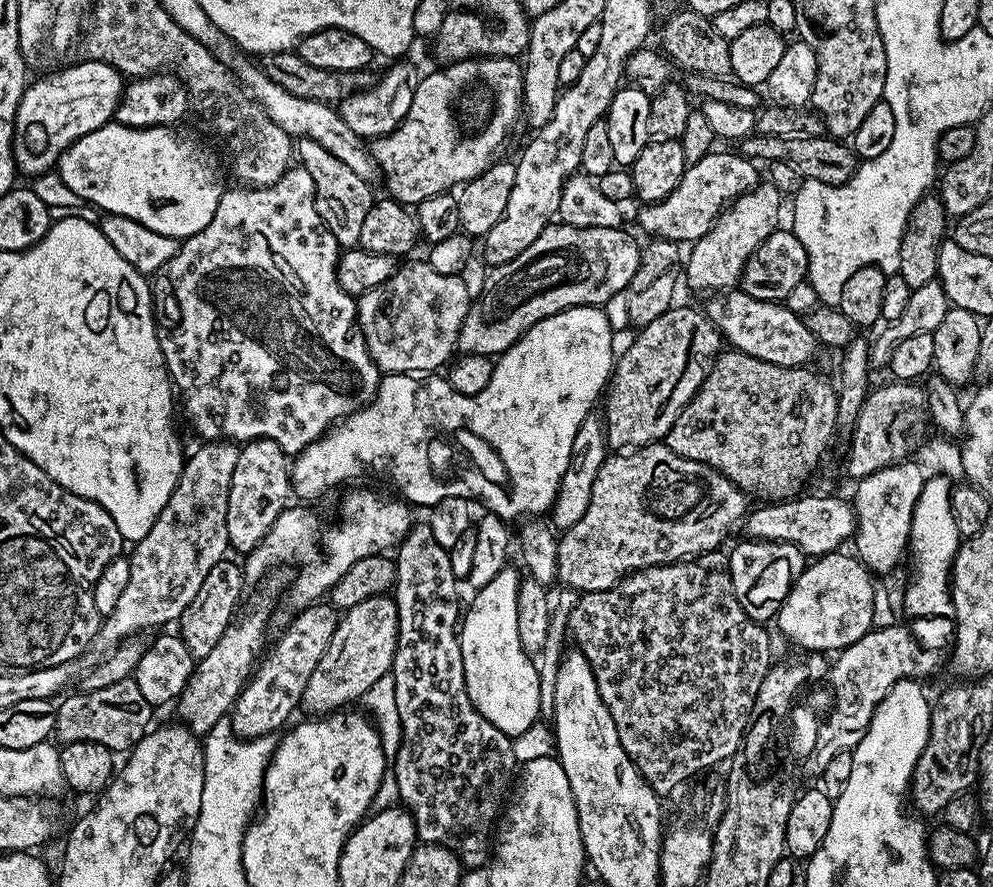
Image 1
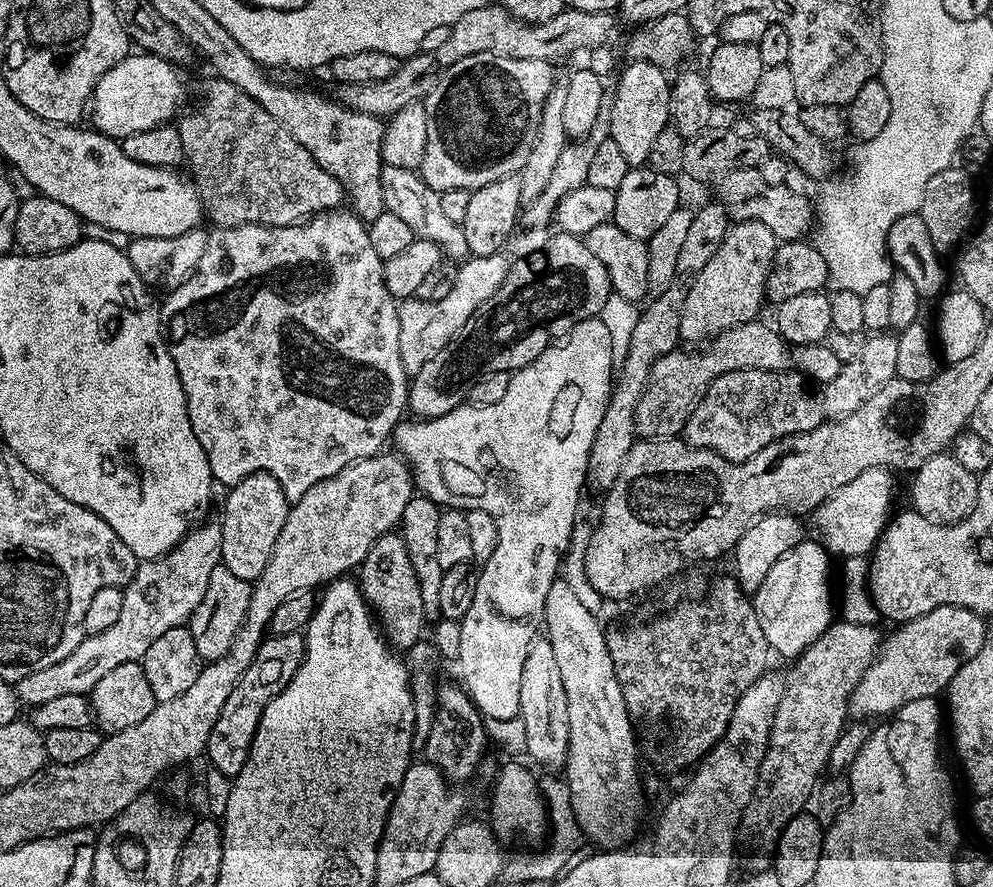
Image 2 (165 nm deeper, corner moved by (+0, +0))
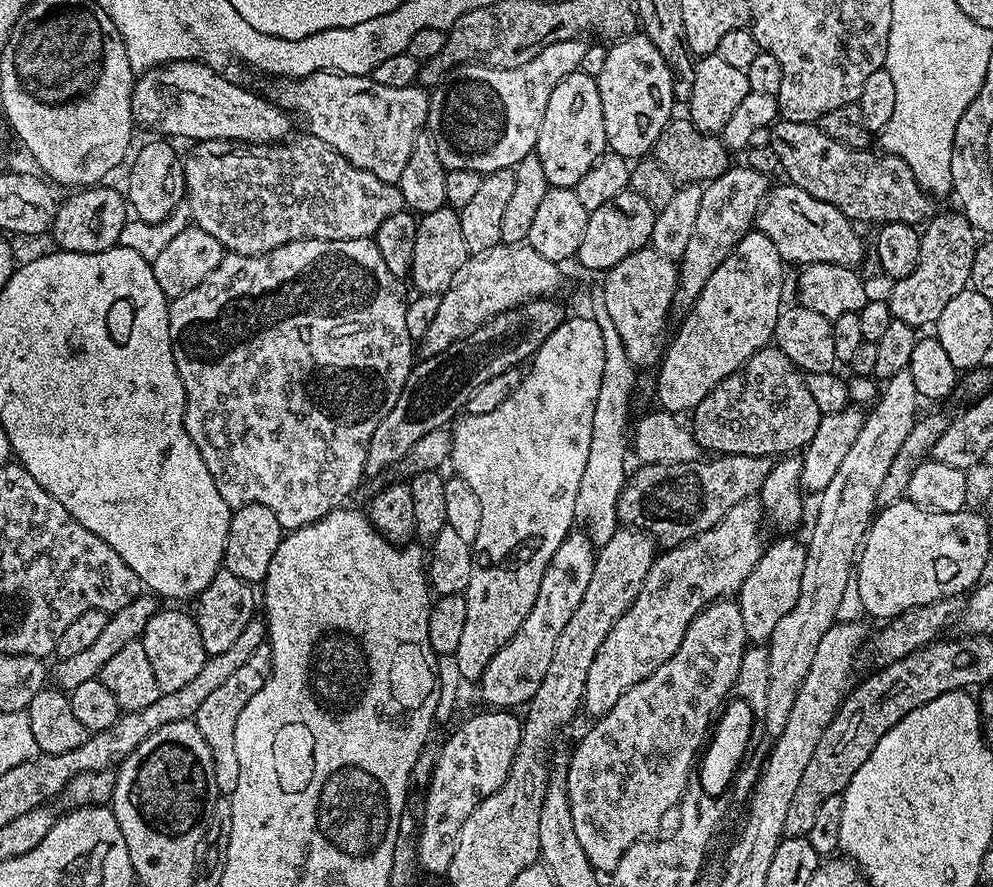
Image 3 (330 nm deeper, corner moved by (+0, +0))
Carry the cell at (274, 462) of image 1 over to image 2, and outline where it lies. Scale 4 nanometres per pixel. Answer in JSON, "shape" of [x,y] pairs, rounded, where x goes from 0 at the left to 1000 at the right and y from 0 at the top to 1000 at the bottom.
{"shape":[[[257,532],[244,539],[244,543],[233,547],[229,555],[230,560],[226,564],[226,583],[221,583],[220,586],[224,598],[224,638],[240,652],[257,656],[264,643],[268,643],[272,625],[276,622],[276,611],[280,611],[284,593],[288,593],[292,566],[280,539],[267,532]]]}

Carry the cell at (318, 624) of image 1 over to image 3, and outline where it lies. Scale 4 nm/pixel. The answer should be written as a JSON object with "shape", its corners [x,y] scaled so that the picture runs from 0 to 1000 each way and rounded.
{"shape":[[[267,724],[228,764],[211,784],[199,796],[195,808],[199,823],[203,823],[203,832],[207,832],[207,841],[211,841],[211,855],[216,855],[216,882],[218,883],[219,894],[233,895],[236,886],[240,886],[240,846],[236,846],[236,818],[240,805],[268,773],[268,764],[272,764],[274,759],[274,734],[272,728]]]}

